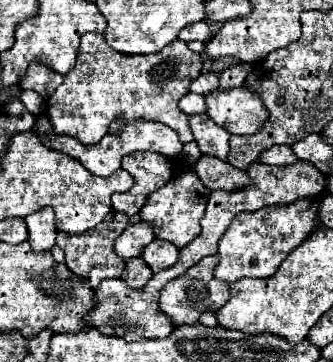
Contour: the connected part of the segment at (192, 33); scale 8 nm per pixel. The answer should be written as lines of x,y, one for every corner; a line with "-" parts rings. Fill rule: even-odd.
201,20
201,22
195,22
195,24
189,24
187,28
183,28
181,32
179,32
179,40
183,40
183,42
191,42
191,40
199,40
199,42
209,42
211,40
211,26
205,22
205,20

